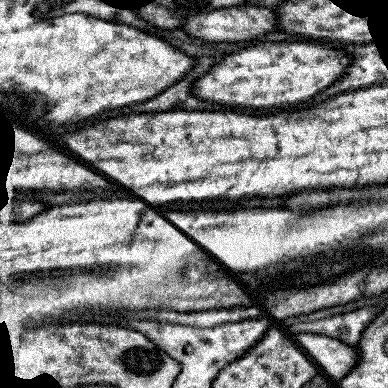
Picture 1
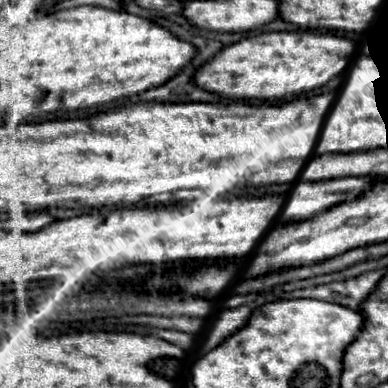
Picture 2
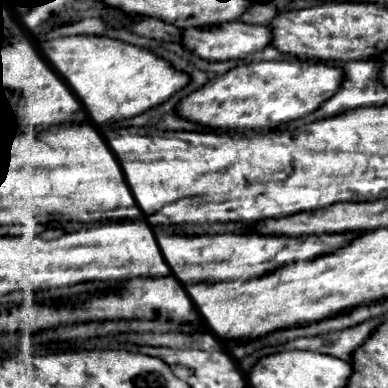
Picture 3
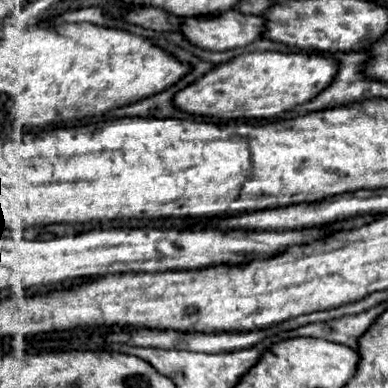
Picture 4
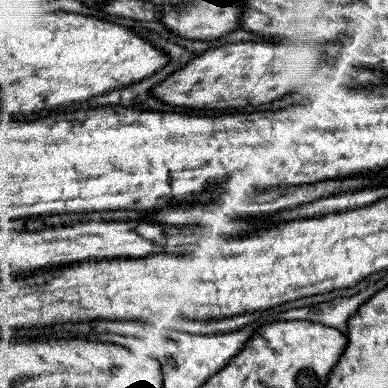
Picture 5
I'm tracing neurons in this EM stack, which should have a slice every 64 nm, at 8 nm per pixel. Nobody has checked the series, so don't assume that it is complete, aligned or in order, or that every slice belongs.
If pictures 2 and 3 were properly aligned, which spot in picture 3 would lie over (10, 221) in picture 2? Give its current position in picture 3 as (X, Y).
(22, 230)

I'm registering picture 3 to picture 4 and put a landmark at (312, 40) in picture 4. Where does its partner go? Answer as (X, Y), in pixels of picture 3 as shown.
(309, 49)

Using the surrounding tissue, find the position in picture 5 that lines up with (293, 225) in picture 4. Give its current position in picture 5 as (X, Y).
(285, 207)

